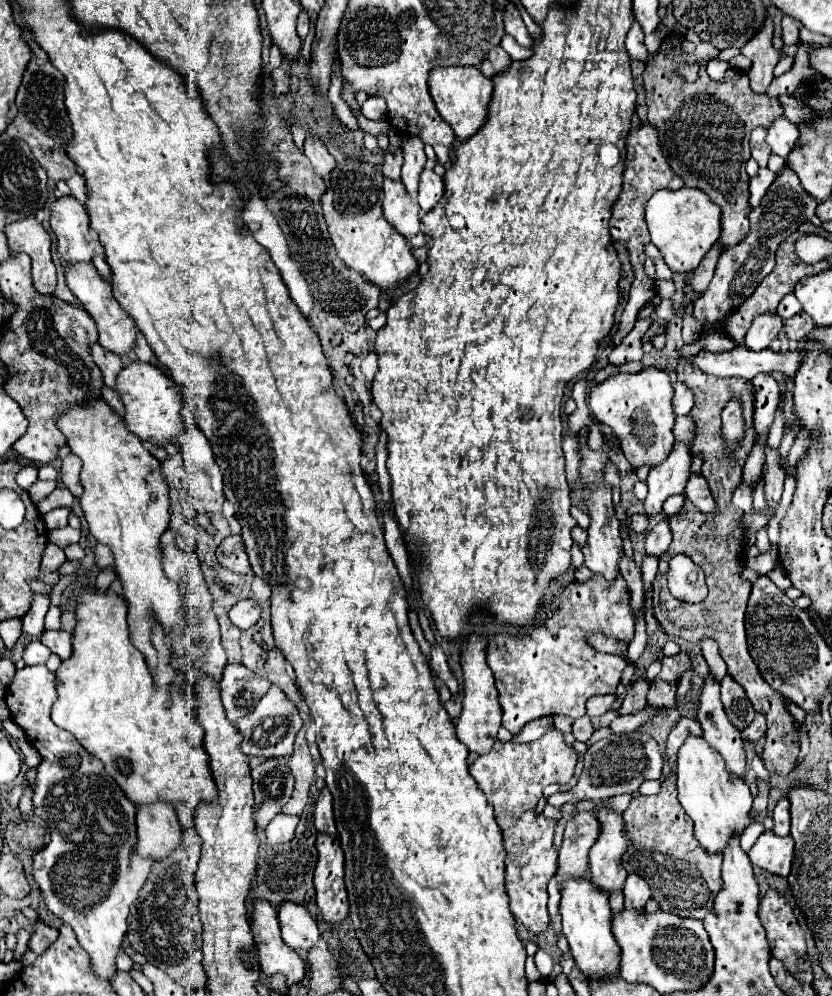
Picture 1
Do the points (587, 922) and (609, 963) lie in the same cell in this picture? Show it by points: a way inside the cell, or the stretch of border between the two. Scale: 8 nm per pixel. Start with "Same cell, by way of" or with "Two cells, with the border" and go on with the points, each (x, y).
Same cell, by way of (602, 942)

